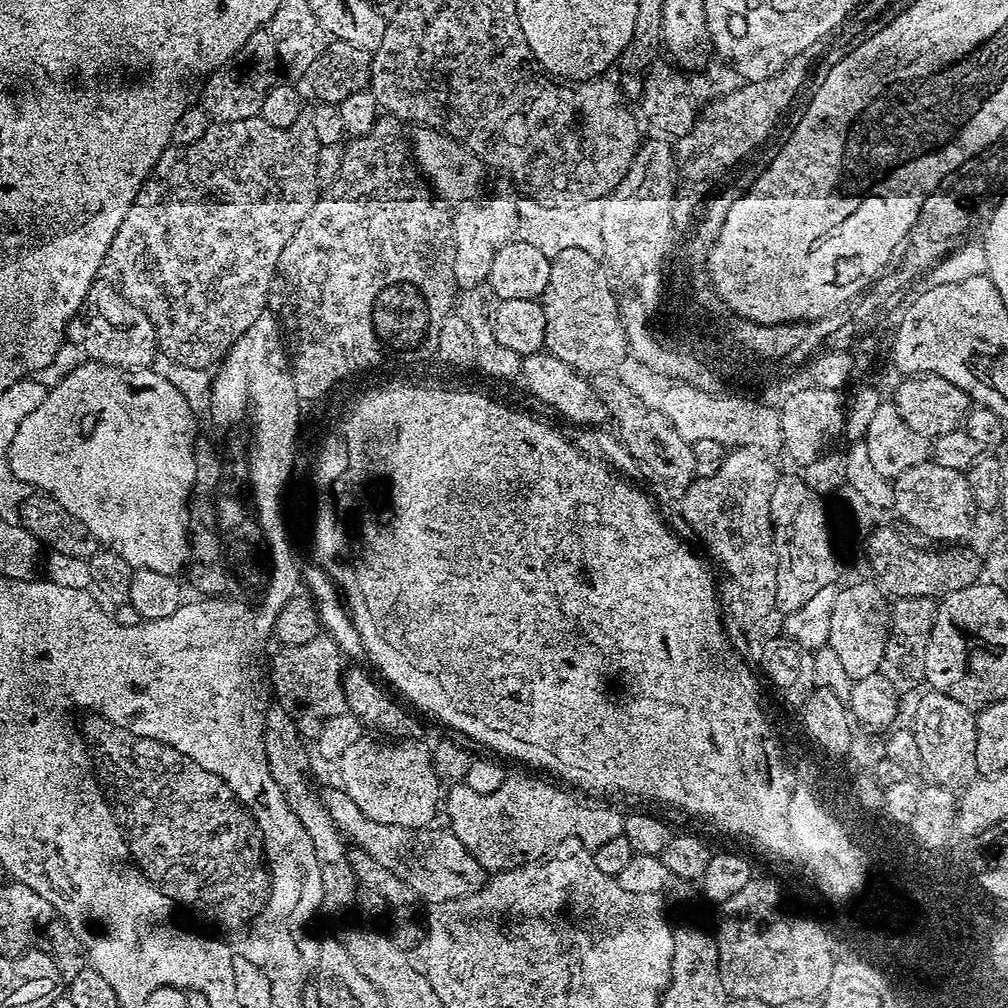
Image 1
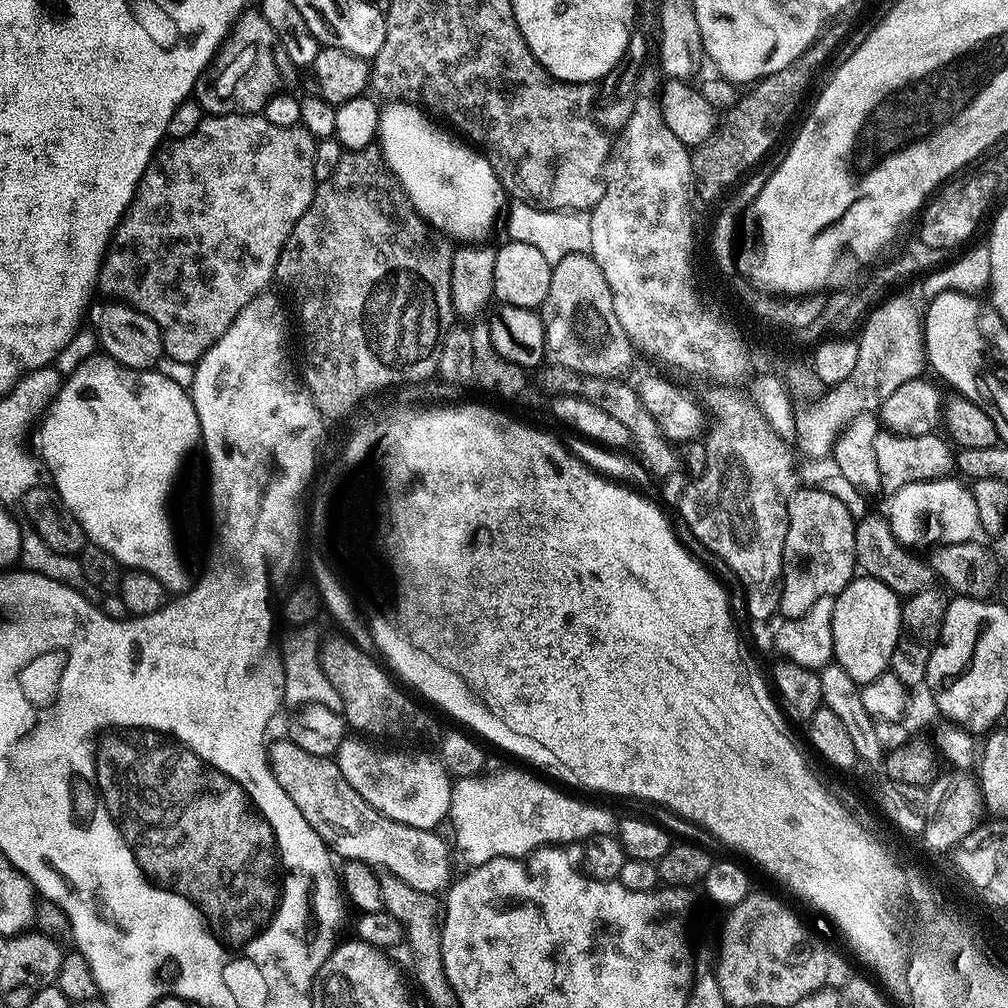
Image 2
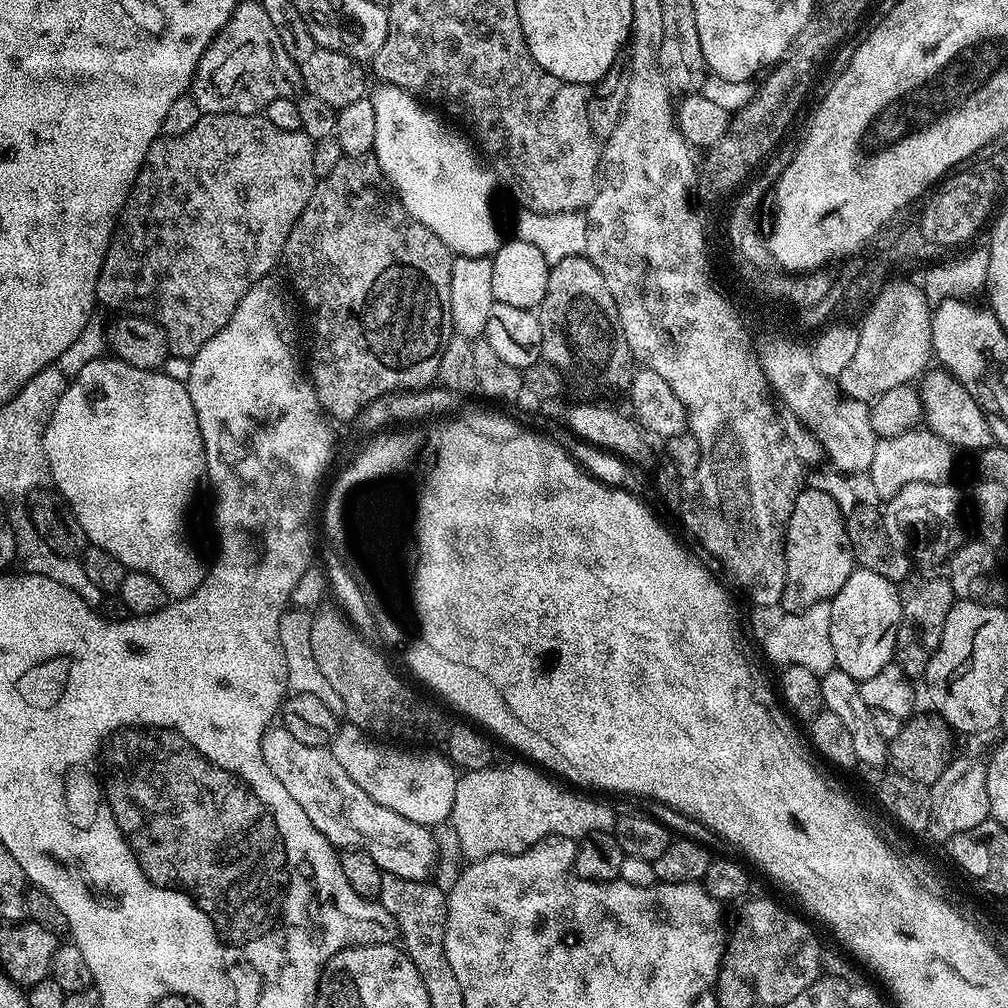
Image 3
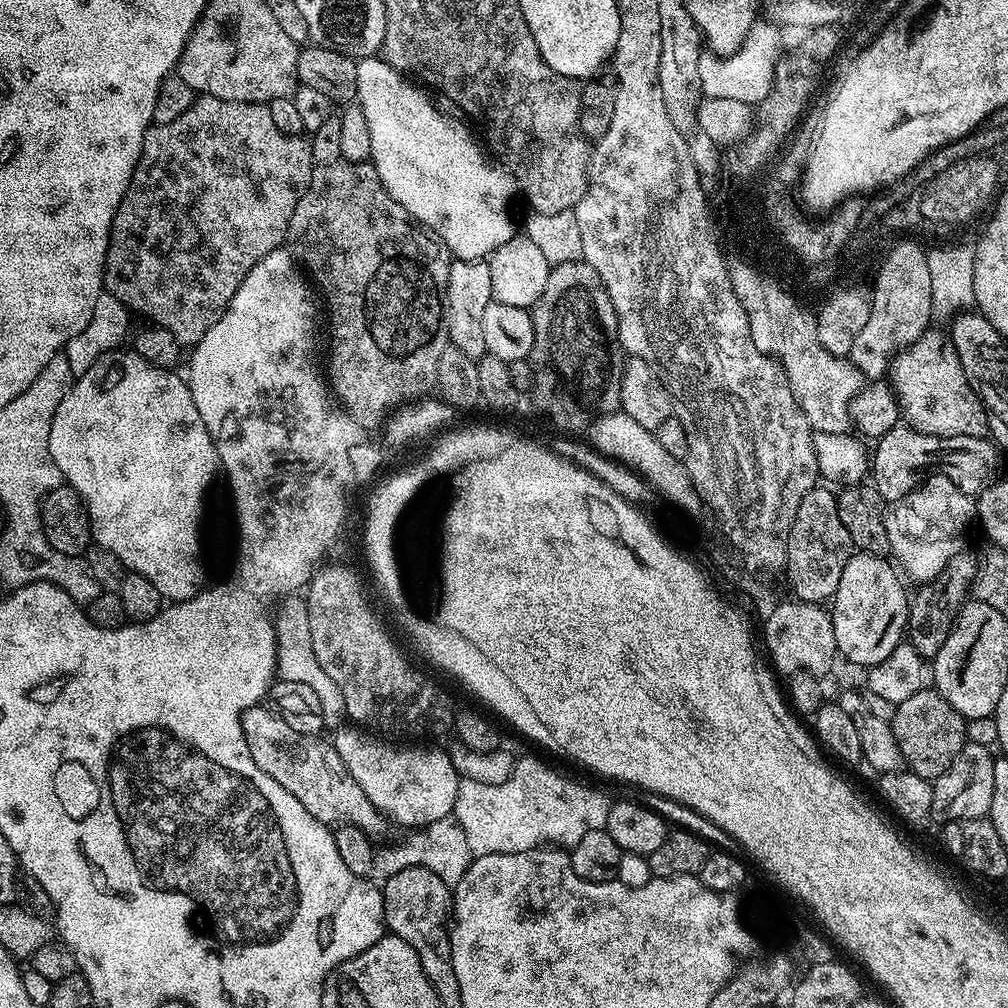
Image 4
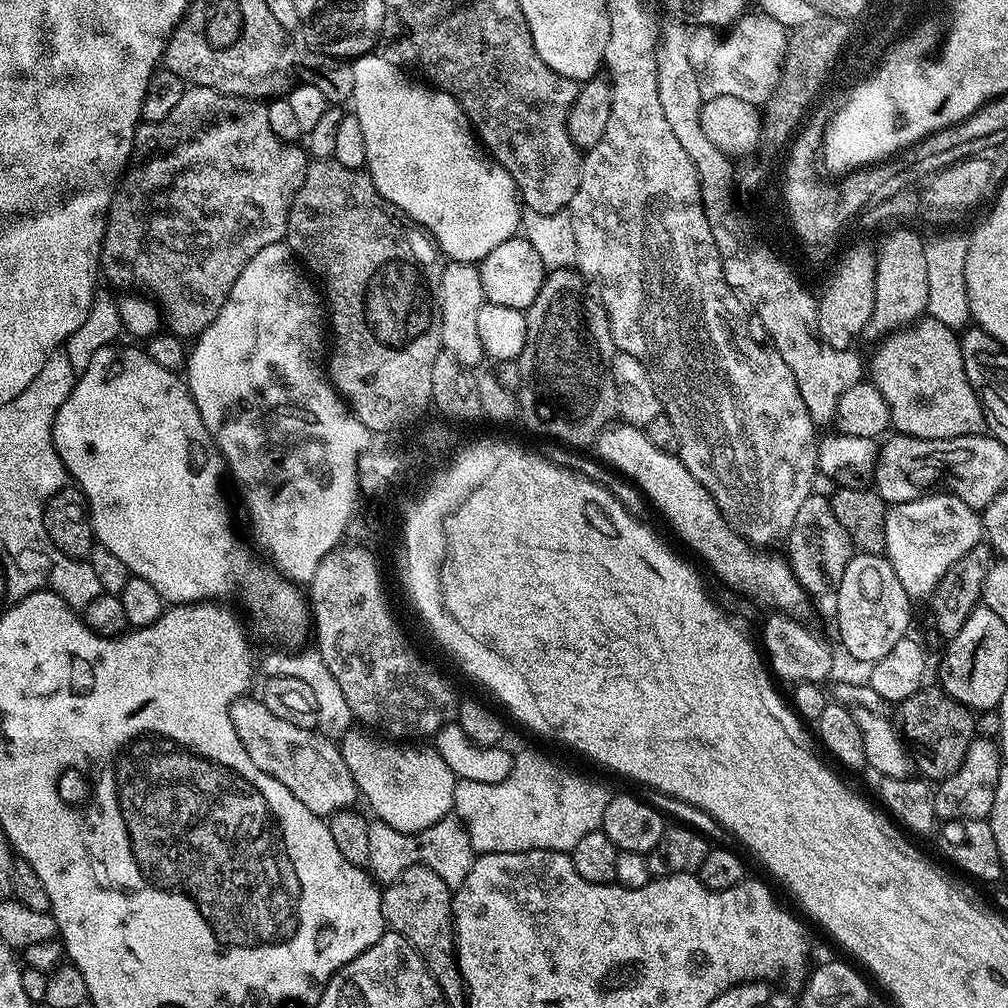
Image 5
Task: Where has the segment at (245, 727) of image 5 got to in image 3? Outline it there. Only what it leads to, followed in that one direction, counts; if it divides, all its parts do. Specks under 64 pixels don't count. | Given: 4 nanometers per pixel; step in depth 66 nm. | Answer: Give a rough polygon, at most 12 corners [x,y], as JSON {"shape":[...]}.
{"shape":[[283,726],[262,758],[306,818],[381,873],[423,881],[431,827],[379,805]]}

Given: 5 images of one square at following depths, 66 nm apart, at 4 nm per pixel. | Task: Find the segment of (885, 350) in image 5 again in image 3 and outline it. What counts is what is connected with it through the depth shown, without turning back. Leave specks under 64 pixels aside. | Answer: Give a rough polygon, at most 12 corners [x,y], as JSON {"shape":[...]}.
{"shape":[[923,373],[923,423],[956,450],[994,441],[987,414],[950,373]]}

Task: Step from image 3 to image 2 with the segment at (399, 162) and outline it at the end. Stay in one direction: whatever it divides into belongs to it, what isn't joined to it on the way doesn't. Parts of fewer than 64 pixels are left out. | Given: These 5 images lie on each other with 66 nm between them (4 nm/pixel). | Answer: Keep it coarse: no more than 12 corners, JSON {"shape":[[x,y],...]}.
{"shape":[[385,103],[378,147],[420,217],[480,238],[506,204],[483,152]]}

